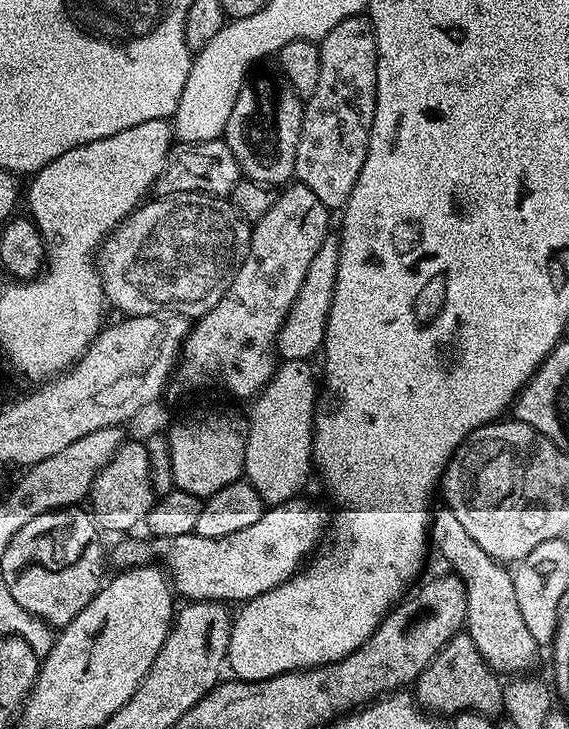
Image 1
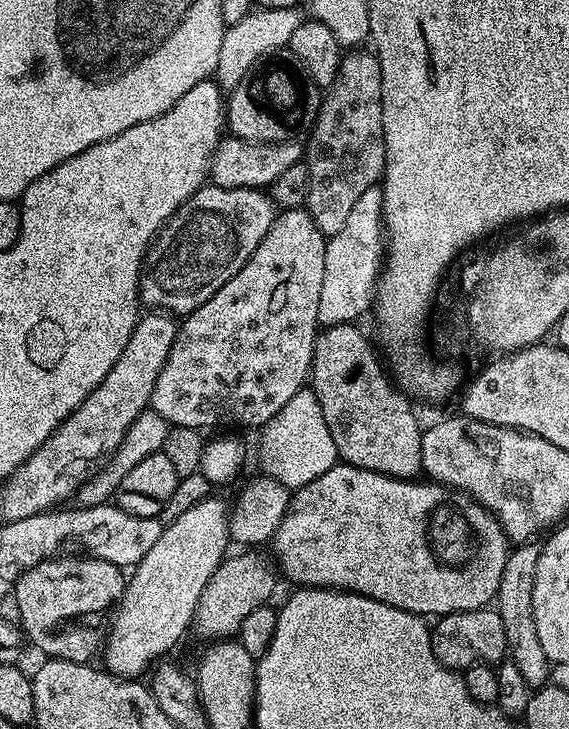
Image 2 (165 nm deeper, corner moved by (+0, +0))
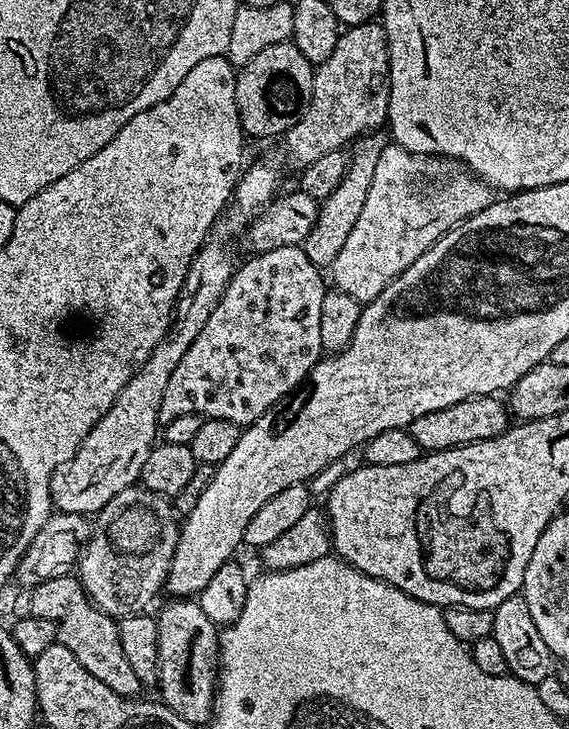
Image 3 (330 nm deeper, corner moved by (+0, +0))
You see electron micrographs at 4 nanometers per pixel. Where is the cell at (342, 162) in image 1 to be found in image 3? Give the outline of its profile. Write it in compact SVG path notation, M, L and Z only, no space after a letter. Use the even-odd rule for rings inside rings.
M368 134L363 137L362 143L364 145L361 146L360 153L354 158L351 157L350 163L347 165L347 172L341 182L338 183L337 188L324 200L319 201L320 213L302 245L304 252L310 258L310 262L314 262L317 266L332 265L334 258L338 258L338 250L342 250L342 246L346 243L346 237L350 235L350 230L354 230L354 222L358 222L358 214L362 214L362 205L366 202L366 194L370 194L370 181L374 178L374 166L378 166L378 158L385 147L376 136L379 135Z

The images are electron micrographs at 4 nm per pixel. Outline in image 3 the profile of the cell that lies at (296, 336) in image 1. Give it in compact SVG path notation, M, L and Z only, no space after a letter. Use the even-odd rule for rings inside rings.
M395 142L389 143L378 158L378 166L374 166L374 178L370 181L370 194L366 194L366 202L362 205L362 214L358 214L354 230L350 230L342 250L338 250L338 258L334 258L330 266L332 280L336 283L333 284L335 291L345 292L362 306L371 303L419 256L433 248L450 229L486 210L493 199L493 189L473 176L463 164L447 158L419 156L406 151Z

